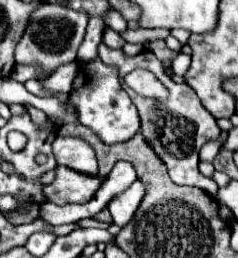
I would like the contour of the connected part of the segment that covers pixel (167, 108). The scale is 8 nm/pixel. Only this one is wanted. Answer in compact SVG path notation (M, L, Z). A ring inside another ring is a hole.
M100 44L98 46L98 56L104 64L110 64L110 66L118 66L120 68L120 82L124 84L124 76L130 72L130 70L136 70L136 68L144 68L144 70L150 70L166 88L168 88L168 98L164 102L158 102L154 98L146 98L146 96L140 96L138 92L130 90L126 84L124 84L124 90L128 92L130 100L134 102L134 106L138 108L138 116L140 116L140 132L144 136L144 140L150 144L150 148L156 152L156 156L166 164L168 168L168 176L174 184L186 184L186 186L196 186L196 188L202 188L204 192L216 196L216 182L202 176L200 170L198 170L198 152L202 148L204 142L208 140L216 140L220 136L220 128L216 124L216 118L200 104L200 100L196 98L196 92L188 86L188 84L178 84L174 80L170 80L164 72L162 72L162 62L150 52L150 50L142 50L140 54L136 56L126 56L124 50L114 50L114 48L108 48L106 44Z

